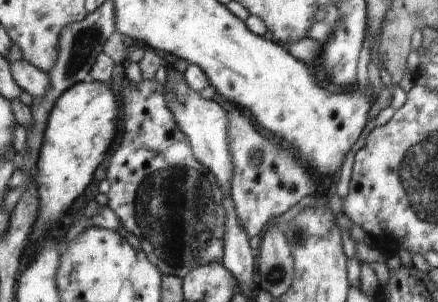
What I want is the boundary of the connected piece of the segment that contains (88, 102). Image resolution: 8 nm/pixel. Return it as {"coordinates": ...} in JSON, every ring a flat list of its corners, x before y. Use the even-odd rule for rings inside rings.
{"coordinates":[[97,81,77,83,63,91,51,109,39,158,34,170,35,184,38,186,38,215,32,226,29,240,37,240,49,230,69,206,85,192,93,180,93,172,103,162,105,154,115,138,115,122,120,118,117,112,118,98,107,85]]}

